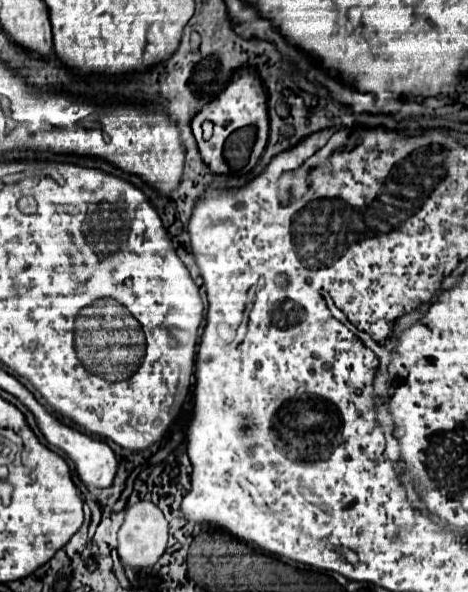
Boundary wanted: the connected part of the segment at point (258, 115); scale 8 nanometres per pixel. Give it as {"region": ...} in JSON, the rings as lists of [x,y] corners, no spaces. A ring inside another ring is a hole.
{"region":[[[243,66],[243,68],[235,70],[235,74],[231,74],[231,82],[227,82],[227,86],[223,86],[223,90],[219,90],[219,94],[211,102],[207,102],[207,106],[203,106],[203,110],[199,110],[199,114],[195,114],[195,118],[191,120],[191,128],[193,128],[193,136],[197,140],[199,152],[211,170],[223,166],[221,148],[223,148],[223,142],[227,140],[227,136],[231,132],[235,132],[237,128],[243,128],[249,124],[257,126],[259,136],[269,134],[267,90],[263,90],[263,82],[259,82],[259,74],[255,74],[255,70],[247,70],[247,66]],[[203,120],[211,120],[215,124],[213,136],[209,140],[203,138],[203,128],[201,128]]]}

